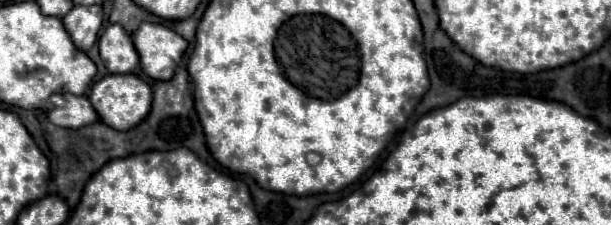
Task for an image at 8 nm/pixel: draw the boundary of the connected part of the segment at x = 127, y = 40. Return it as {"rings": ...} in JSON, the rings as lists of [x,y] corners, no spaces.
{"rings":[[[109,25],[99,37],[99,53],[109,73],[131,73],[139,65],[131,37],[121,25]]]}

